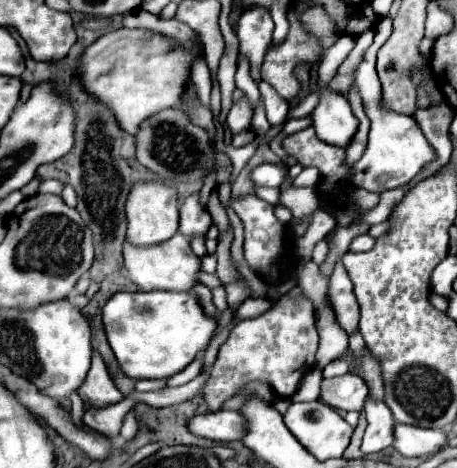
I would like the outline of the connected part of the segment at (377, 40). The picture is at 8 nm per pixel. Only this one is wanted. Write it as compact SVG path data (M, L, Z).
M382 17L380 20L383 21L379 21L375 26L373 45L365 51L359 67L353 73L353 87L361 95L363 111L371 121L371 131L369 131L369 143L367 143L363 157L353 165L351 179L355 185L365 187L367 191L373 191L373 193L383 193L387 189L395 189L397 185L405 185L421 171L421 167L427 161L431 161L435 157L435 151L425 141L425 137L413 117L407 117L397 111L387 111L381 105L381 83L379 83L377 71L375 71L375 55L377 55L379 47L382 47L387 41L393 27L392 21L389 21L390 18Z

